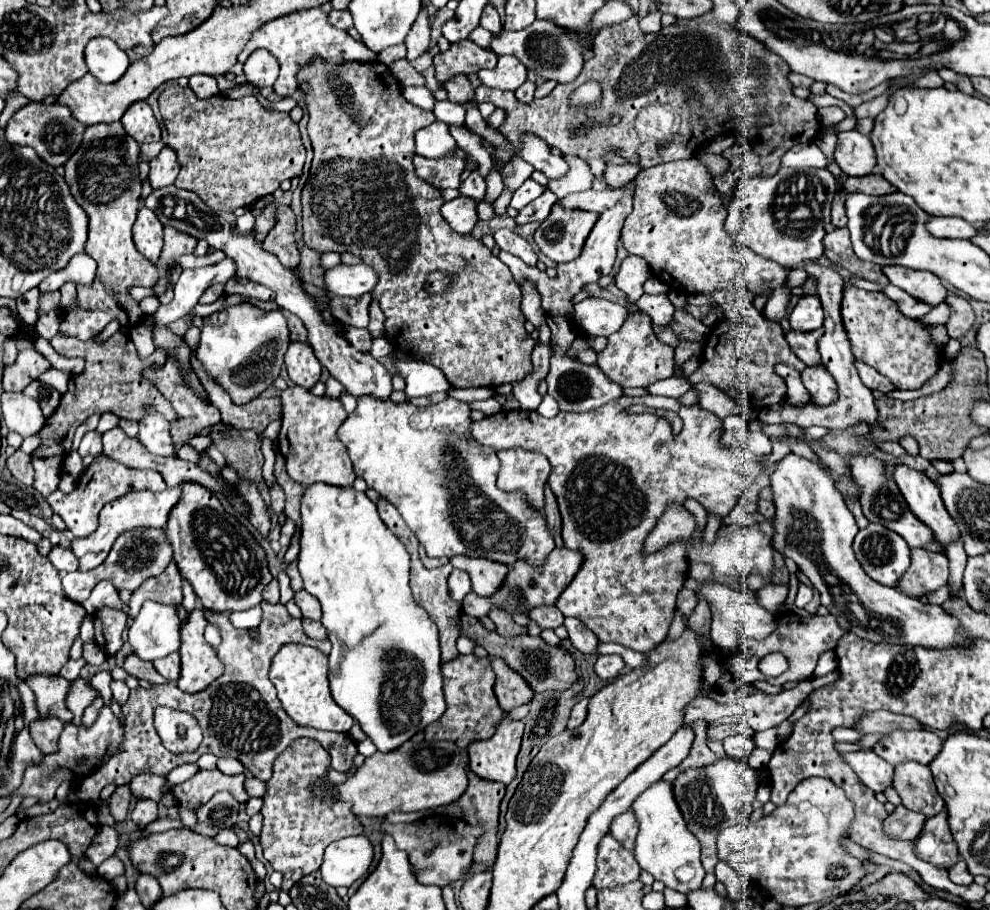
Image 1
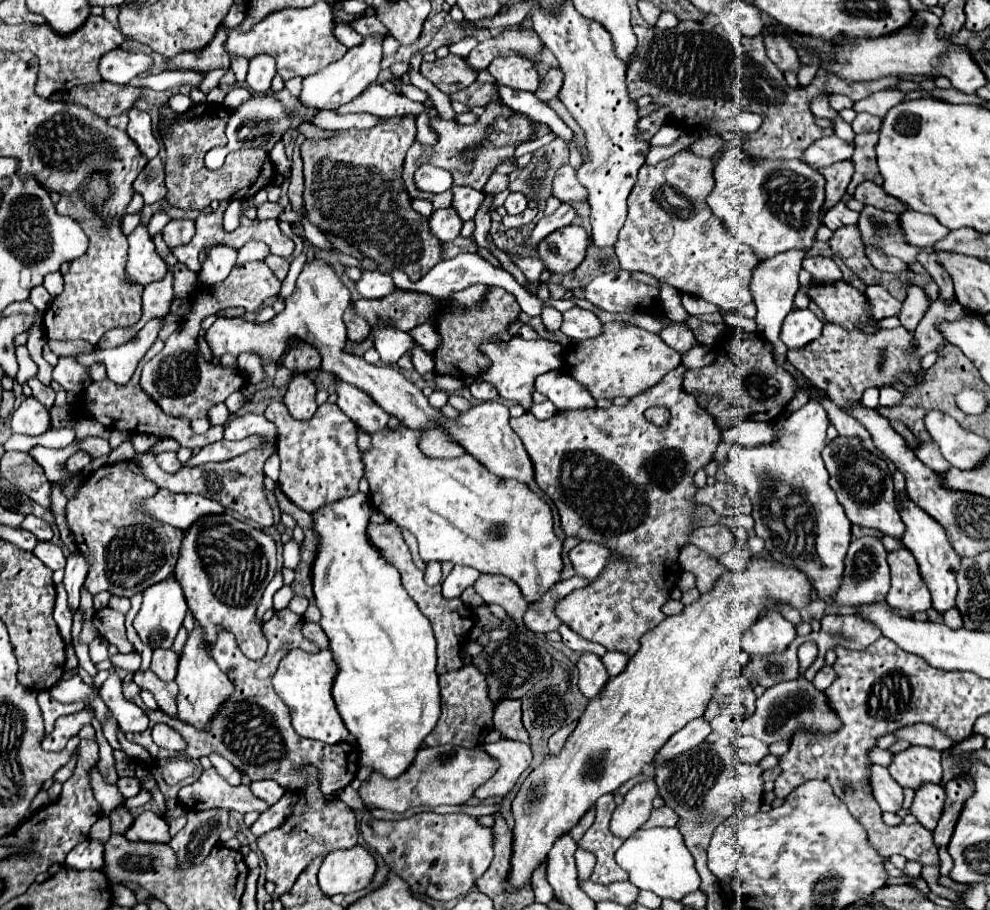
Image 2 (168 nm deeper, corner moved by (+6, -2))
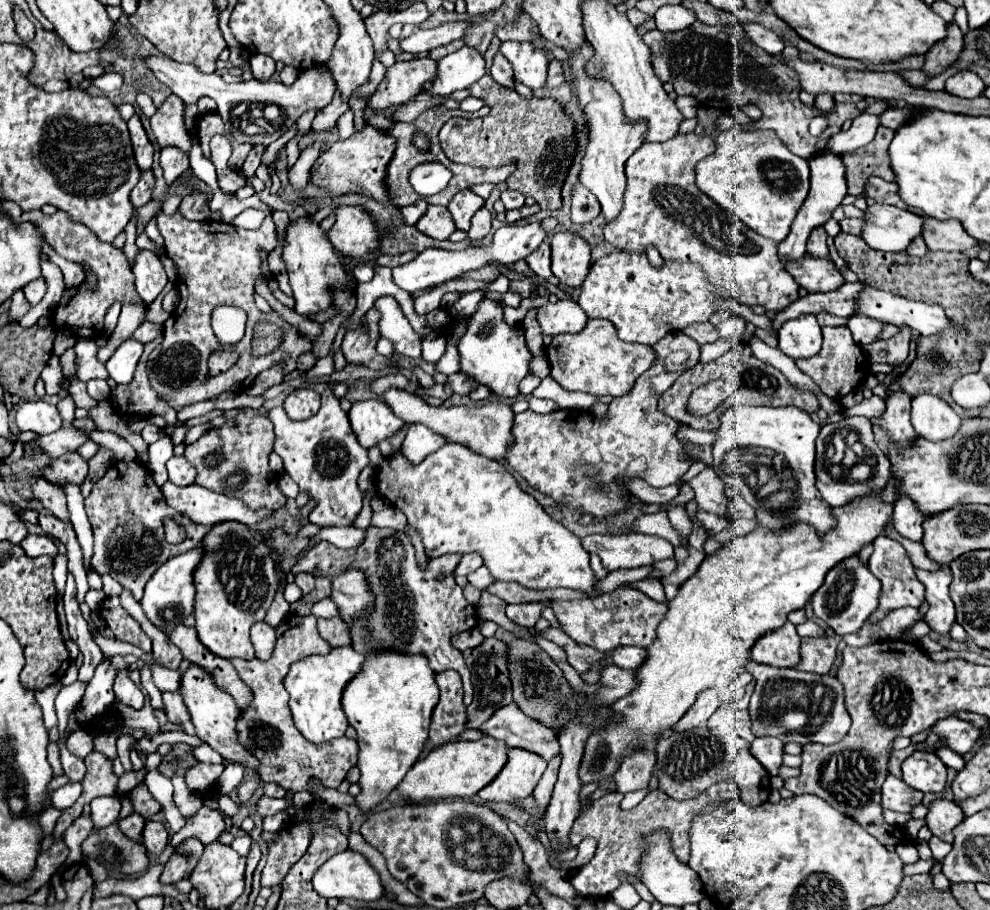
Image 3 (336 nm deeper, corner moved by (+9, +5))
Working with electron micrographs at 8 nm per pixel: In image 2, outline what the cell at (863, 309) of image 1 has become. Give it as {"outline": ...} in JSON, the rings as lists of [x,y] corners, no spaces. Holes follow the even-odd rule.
{"outline":[[[843,279],[823,285],[811,281],[805,293],[821,307],[829,323],[837,323],[845,329],[855,329],[855,323],[875,323],[867,317],[865,295]]]}

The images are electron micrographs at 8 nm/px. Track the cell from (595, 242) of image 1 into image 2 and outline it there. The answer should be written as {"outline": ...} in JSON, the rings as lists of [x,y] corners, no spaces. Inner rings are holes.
{"outline":[[[567,1],[559,13],[551,13],[545,9],[535,9],[531,19],[533,19],[533,29],[541,37],[543,45],[557,57],[559,69],[563,71],[563,87],[559,91],[561,103],[569,109],[573,119],[579,123],[579,127],[585,133],[585,151],[587,157],[583,159],[581,167],[577,169],[577,179],[583,187],[589,191],[589,203],[591,203],[591,225],[593,225],[593,245],[595,247],[611,247],[617,241],[617,233],[625,223],[627,217],[627,197],[637,181],[637,171],[645,163],[645,157],[649,153],[649,141],[637,139],[637,123],[639,123],[639,113],[637,113],[637,103],[629,97],[627,93],[627,79],[625,71],[627,67],[623,61],[619,61],[613,53],[613,43],[611,35],[603,31],[603,27],[591,19],[585,19],[579,15],[573,7],[571,1]]]}

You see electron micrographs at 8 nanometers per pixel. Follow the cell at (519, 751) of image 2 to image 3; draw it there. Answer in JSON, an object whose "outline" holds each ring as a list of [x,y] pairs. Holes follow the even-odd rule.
{"outline":[[[510,748],[504,768],[488,786],[478,792],[478,796],[482,800],[496,802],[510,802],[514,798],[530,796],[546,764],[548,762],[544,762],[544,758],[536,756],[534,752],[526,752],[524,748]]]}

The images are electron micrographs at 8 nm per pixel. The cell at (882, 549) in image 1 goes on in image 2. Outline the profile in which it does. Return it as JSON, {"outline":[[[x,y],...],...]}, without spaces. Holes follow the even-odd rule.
{"outline":[[[875,537],[853,539],[845,555],[845,569],[841,575],[841,585],[835,595],[835,605],[859,607],[869,603],[879,603],[879,601],[885,601],[887,591],[889,591],[889,565],[887,565],[887,551],[881,539],[875,539]]]}

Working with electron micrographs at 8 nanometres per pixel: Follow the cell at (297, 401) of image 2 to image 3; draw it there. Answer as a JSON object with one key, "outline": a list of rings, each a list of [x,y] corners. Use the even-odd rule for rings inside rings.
{"outline":[[[300,388],[286,396],[284,410],[292,420],[306,420],[314,416],[320,408],[320,394],[312,388]]]}

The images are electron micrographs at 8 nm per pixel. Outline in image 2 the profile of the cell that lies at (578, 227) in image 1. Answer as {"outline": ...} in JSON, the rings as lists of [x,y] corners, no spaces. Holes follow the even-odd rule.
{"outline":[[[567,225],[539,243],[539,257],[547,269],[555,275],[567,275],[575,271],[587,255],[587,233],[583,227]]]}

